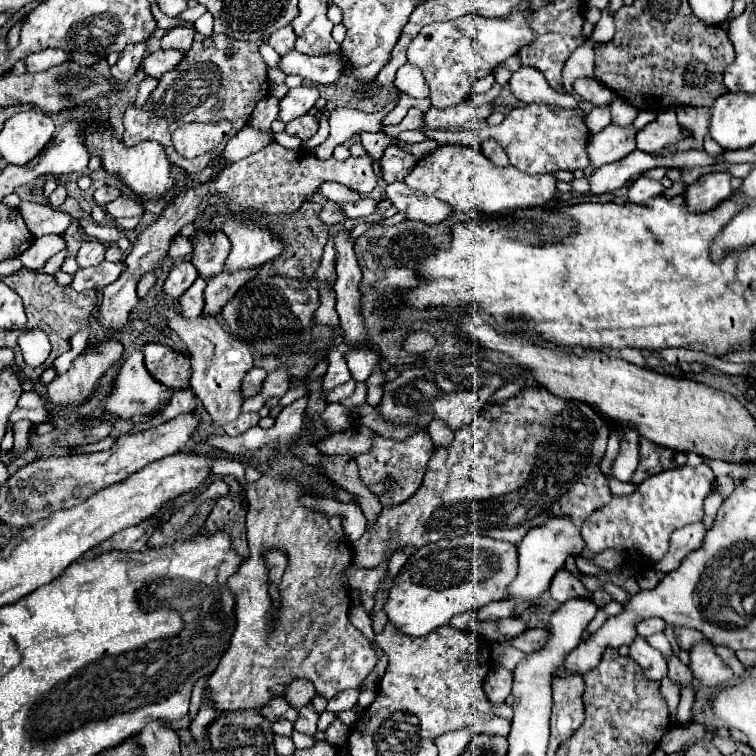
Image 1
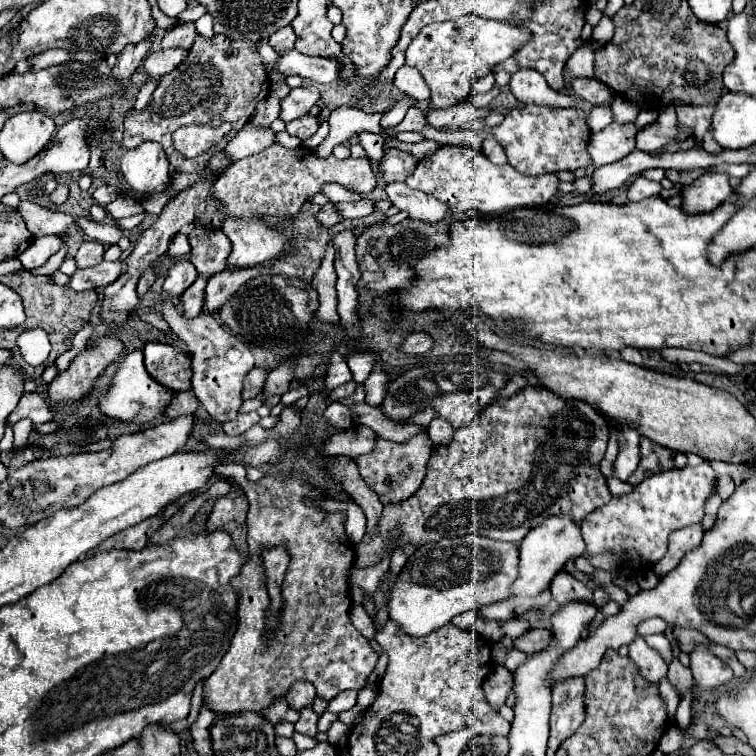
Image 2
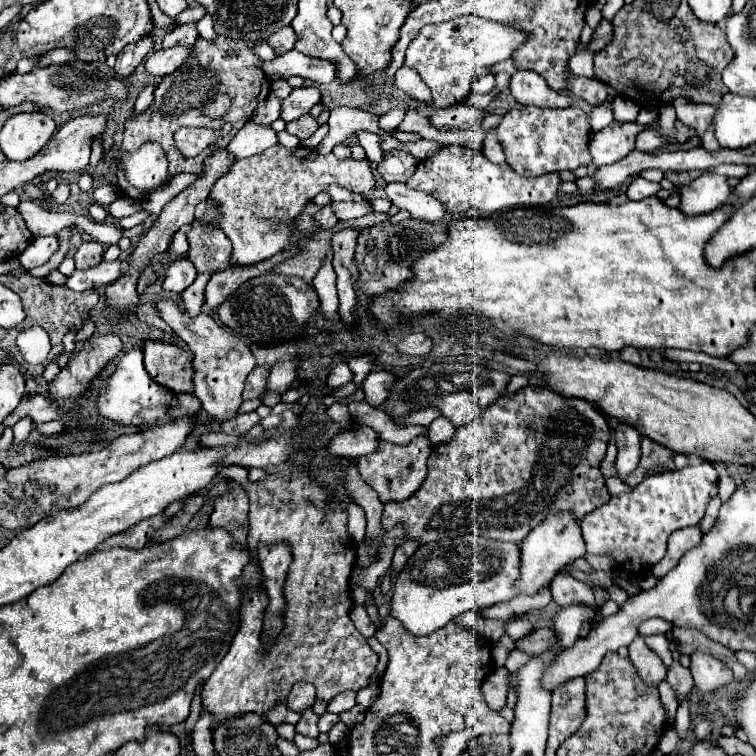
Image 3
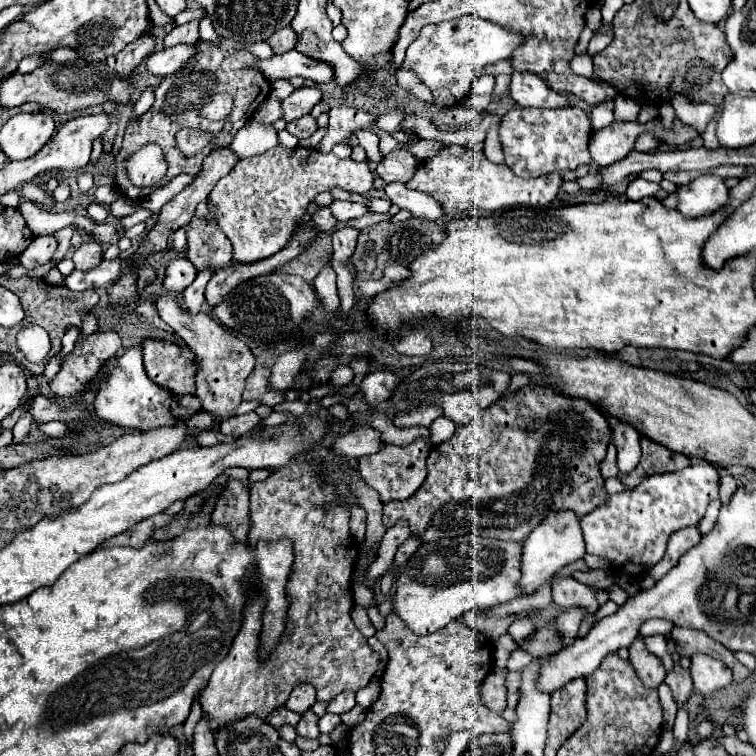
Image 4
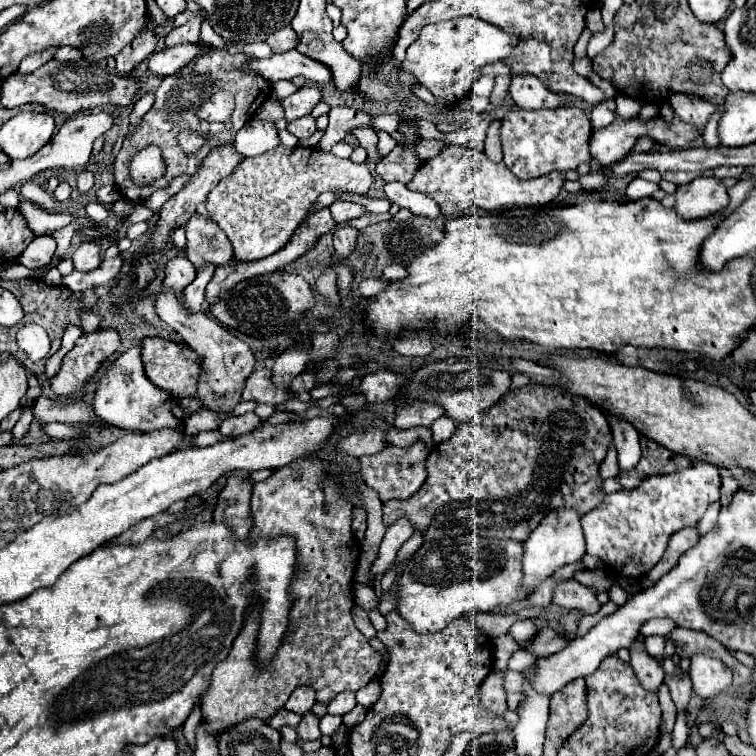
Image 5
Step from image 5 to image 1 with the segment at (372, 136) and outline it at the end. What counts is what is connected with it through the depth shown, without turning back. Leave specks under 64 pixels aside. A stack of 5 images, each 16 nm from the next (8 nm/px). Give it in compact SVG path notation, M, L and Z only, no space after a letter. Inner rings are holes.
M362 132L362 134L360 134L360 144L364 146L364 150L366 150L366 154L368 154L368 156L376 158L376 162L382 158L384 148L386 148L386 144L388 144L388 140L390 140L390 136L386 136L384 132L378 132L378 134Z

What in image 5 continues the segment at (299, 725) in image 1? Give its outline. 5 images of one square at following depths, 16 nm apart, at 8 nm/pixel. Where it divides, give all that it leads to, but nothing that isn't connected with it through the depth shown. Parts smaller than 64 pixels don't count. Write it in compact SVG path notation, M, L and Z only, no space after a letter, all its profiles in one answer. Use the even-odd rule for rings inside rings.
M308 712L306 716L302 716L300 726L296 728L298 738L300 738L300 740L304 740L304 742L310 742L310 740L320 740L322 732L320 732L320 728L318 728L318 722L320 722L320 720L318 720L316 716L312 716L310 712Z

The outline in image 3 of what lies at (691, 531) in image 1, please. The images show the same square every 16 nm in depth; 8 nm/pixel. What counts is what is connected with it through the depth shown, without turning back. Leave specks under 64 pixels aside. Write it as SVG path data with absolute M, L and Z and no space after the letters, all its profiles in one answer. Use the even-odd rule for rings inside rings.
M688 526L688 528L682 528L682 530L676 530L672 532L670 540L668 540L668 550L666 550L666 556L650 570L650 574L654 578L662 578L666 572L670 572L678 560L690 550L694 548L696 544L700 544L702 540L702 532L700 532L700 526Z

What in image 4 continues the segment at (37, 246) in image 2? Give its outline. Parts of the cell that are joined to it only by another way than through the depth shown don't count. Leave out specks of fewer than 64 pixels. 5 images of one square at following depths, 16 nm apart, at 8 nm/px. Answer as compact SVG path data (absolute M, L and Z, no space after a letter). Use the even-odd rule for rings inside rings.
M38 236L32 240L32 244L18 256L18 262L26 268L38 268L42 264L48 264L52 254L56 252L56 238L54 236Z

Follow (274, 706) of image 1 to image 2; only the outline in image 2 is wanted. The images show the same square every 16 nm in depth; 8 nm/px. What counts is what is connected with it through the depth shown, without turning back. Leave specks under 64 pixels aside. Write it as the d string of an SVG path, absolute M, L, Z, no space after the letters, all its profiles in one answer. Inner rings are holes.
M276 700L274 708L264 712L264 718L266 718L266 720L270 720L272 724L278 724L278 722L282 722L282 720L296 724L296 720L300 718L300 714L298 714L296 710L292 710L292 708L288 708L286 700Z

